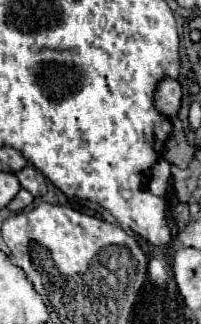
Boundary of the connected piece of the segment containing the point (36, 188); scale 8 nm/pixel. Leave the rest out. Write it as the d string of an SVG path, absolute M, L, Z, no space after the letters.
M26 166L20 172L16 172L20 186L28 190L32 196L44 196L46 194L46 178L42 172L38 172L34 166Z

